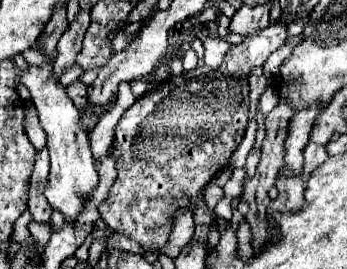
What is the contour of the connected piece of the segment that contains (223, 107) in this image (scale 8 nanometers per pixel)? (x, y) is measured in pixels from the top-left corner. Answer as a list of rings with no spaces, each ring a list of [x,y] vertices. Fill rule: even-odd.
[[[275,22],[275,24],[271,24],[271,26],[267,26],[267,28],[259,30],[259,32],[261,32],[261,34],[247,36],[247,38],[243,40],[243,44],[233,46],[233,50],[229,50],[229,58],[227,58],[217,70],[213,70],[213,68],[209,68],[209,66],[201,66],[201,68],[195,68],[195,70],[191,70],[191,72],[185,72],[185,78],[175,78],[175,76],[173,76],[173,78],[169,80],[169,86],[165,86],[165,90],[161,90],[161,94],[149,94],[149,98],[139,98],[131,108],[125,110],[125,114],[123,114],[121,120],[119,120],[119,124],[115,126],[115,146],[113,146],[113,150],[117,150],[117,154],[121,154],[121,162],[117,162],[119,176],[117,176],[117,182],[111,186],[107,200],[99,206],[99,214],[101,214],[101,218],[107,222],[109,228],[113,228],[115,232],[125,234],[125,236],[137,240],[145,250],[155,252],[155,250],[163,248],[165,242],[167,242],[167,238],[169,238],[169,232],[171,232],[171,228],[173,228],[173,224],[171,224],[171,214],[177,212],[179,208],[189,208],[189,210],[195,212],[195,224],[197,224],[193,238],[207,238],[207,236],[209,236],[209,228],[211,228],[213,214],[211,214],[211,212],[207,210],[207,206],[203,204],[203,192],[201,192],[201,190],[223,170],[223,166],[229,162],[233,150],[241,144],[241,140],[243,140],[245,134],[241,134],[241,138],[233,138],[233,130],[237,130],[237,118],[247,118],[247,110],[249,110],[249,84],[247,84],[247,74],[249,74],[249,70],[251,70],[253,66],[263,66],[265,60],[269,58],[269,54],[273,54],[279,46],[285,44],[285,40],[287,40],[287,24],[285,24],[285,22]],[[161,100],[165,100],[167,106],[185,106],[185,110],[181,108],[181,110],[161,112]]]

